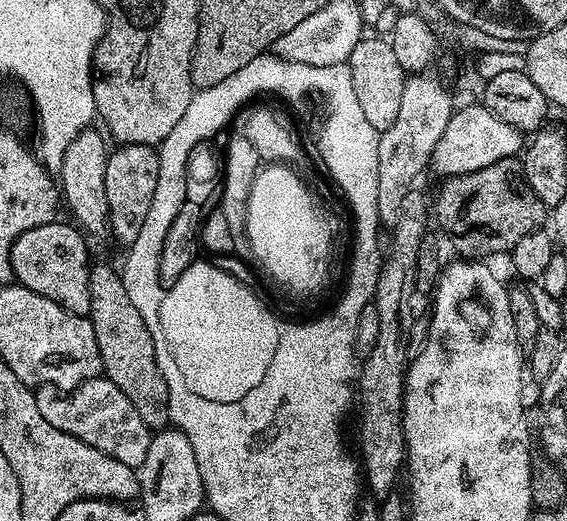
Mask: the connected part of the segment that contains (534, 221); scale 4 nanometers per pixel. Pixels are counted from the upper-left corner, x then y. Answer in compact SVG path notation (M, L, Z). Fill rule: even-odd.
M519 159L499 160L494 166L486 166L474 170L470 174L449 176L439 181L440 189L436 192L436 206L434 202L434 220L444 227L446 235L452 239L452 244L457 248L459 255L464 258L488 258L496 256L499 252L511 253L512 248L526 234L541 231L545 227L544 203L530 190L524 177L524 166Z

